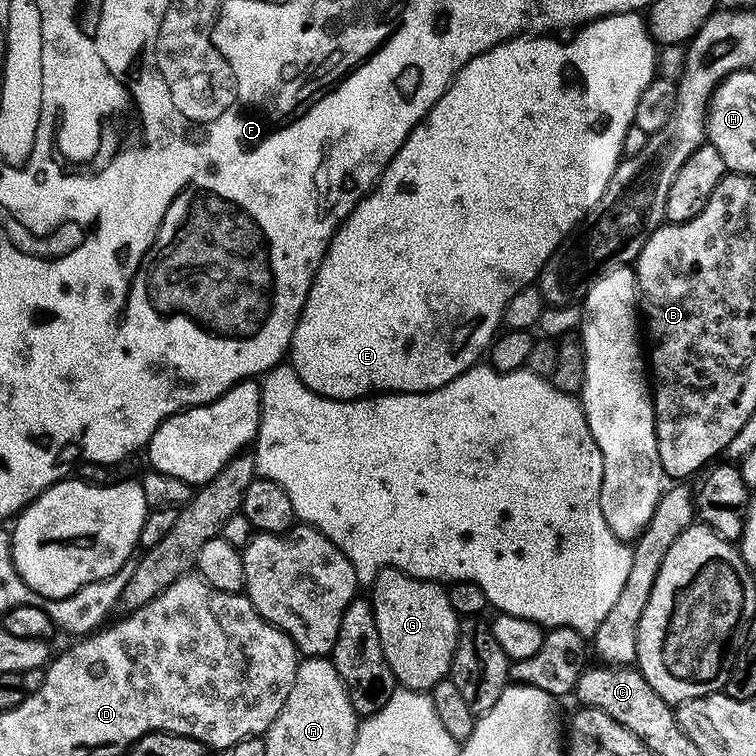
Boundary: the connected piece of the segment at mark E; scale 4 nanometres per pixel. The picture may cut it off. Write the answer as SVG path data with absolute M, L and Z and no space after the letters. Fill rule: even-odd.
M616 12L613 16L602 16L599 20L589 20L583 26L577 27L569 36L572 36L569 40L555 40L557 37L552 34L525 34L510 40L503 40L501 44L495 44L490 50L470 58L470 62L466 62L466 66L462 66L462 70L458 70L458 74L450 82L450 86L442 94L442 98L438 98L438 102L433 108L416 123L415 130L408 135L406 142L398 150L398 154L394 154L394 158L388 163L384 173L380 175L379 184L352 207L352 212L347 218L341 220L340 226L328 243L326 254L318 266L316 277L310 286L310 294L306 298L304 309L292 335L290 363L298 374L298 378L302 378L302 382L307 388L321 394L334 394L337 400L359 400L369 394L387 394L389 392L429 392L435 388L446 386L446 382L461 376L467 368L473 367L479 361L476 359L483 352L485 355L489 351L492 341L501 331L502 317L510 298L514 298L514 294L518 290L529 287L539 277L540 273L544 271L544 264L557 255L556 247L571 234L572 227L579 220L581 223L587 217L593 206L602 198L616 165L620 163L622 153L625 151L625 149L623 150L624 139L628 136L628 127L631 129L636 119L638 98L642 98L642 90L646 90L646 86L650 86L650 82L657 79L658 76L658 72L656 72L658 45L649 34L645 17L640 12Z

